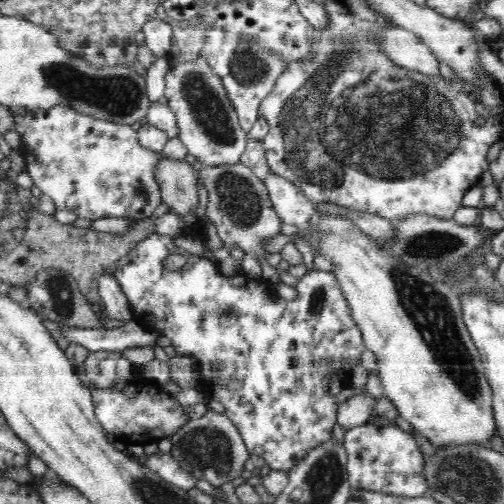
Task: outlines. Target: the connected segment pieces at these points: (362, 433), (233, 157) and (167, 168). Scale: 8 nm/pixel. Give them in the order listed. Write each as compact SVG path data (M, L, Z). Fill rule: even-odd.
M369 423L349 428L344 435L343 445L348 453L347 469L349 483L354 490L366 490L406 498L419 497L428 490L426 477L423 475L423 458L413 433L404 431L396 424L378 427Z
M204 57L185 63L171 63L165 76L165 97L167 106L173 110L180 141L188 154L205 166L236 164L247 146L247 133L240 127L236 109L220 79Z
M163 156L160 166L154 170L154 177L160 185L164 204L170 212L187 219L187 214L196 216L198 208L198 172L188 162L166 160Z

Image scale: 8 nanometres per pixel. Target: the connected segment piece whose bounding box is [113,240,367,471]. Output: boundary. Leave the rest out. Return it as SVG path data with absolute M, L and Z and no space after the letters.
M142 240L140 244L128 256L124 256L118 263L113 275L120 283L122 292L128 297L130 306L133 308L133 320L140 323L142 328L147 331L156 331L161 335L170 338L171 345L174 346L177 354L193 356L197 360L200 367L201 383L199 388L203 393L223 404L225 415L236 425L240 431L241 437L245 442L247 451L250 454L262 456L271 469L277 471L289 471L309 449L313 449L315 445L321 445L323 441L328 440L332 436L332 428L337 423L337 410L340 403L336 403L336 394L350 385L349 374L352 372L353 366L359 364L359 358L362 352L367 348L363 343L360 327L351 318L350 309L347 307L346 299L342 294L339 282L330 272L320 271L316 267L310 272L297 280L296 291L298 296L294 300L284 300L284 298L276 295L274 285L267 281L258 281L258 279L250 278L243 273L236 273L229 277L222 274L219 265L216 265L204 257L184 252L182 254L187 259L187 263L178 270L166 270L162 266L162 258L158 258L150 248L148 248L148 240Z

